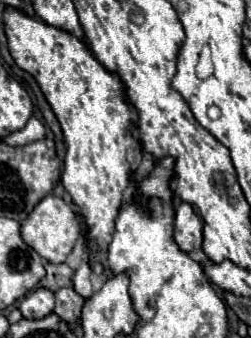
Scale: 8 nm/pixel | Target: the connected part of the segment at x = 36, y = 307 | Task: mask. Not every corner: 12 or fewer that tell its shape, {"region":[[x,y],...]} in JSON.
{"region":[[40,287],[22,299],[24,319],[54,311],[54,293]]}

